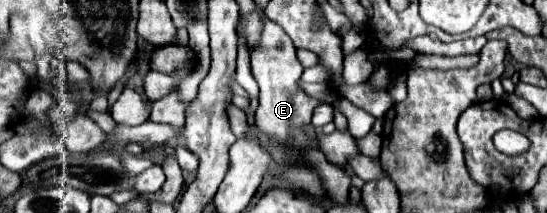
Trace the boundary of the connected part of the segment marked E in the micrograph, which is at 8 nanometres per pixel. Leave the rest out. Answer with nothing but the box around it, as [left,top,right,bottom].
[251,18,323,146]

